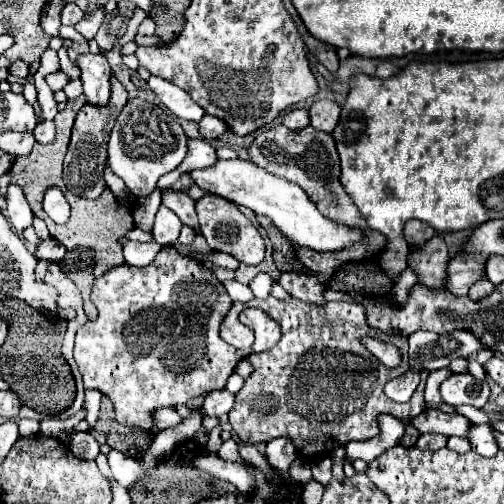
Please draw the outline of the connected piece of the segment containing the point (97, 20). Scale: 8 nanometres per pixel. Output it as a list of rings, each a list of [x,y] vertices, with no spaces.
[[[101,10],[101,12],[95,12],[95,14],[87,14],[81,22],[75,24],[75,30],[77,30],[79,34],[83,34],[87,40],[93,40],[93,36],[97,34],[97,28],[99,28],[101,22],[103,22],[103,16],[105,16],[103,10]]]

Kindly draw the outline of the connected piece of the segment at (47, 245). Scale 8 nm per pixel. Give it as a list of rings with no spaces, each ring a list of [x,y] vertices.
[[[53,238],[43,240],[37,250],[35,250],[35,258],[45,258],[45,260],[61,260],[65,256],[65,246],[55,242]]]

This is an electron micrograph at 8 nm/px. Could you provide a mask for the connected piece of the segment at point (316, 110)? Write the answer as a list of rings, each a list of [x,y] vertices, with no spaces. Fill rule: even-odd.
[[[319,100],[313,102],[309,108],[309,116],[311,116],[311,126],[317,130],[323,130],[327,134],[333,132],[333,128],[339,122],[339,104],[333,100]]]

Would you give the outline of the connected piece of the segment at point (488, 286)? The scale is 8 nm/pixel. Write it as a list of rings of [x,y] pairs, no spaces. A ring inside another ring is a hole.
[[[483,278],[483,280],[479,280],[479,282],[475,282],[475,284],[471,286],[471,290],[469,290],[469,294],[467,294],[467,296],[469,296],[471,300],[479,302],[479,300],[481,300],[481,298],[485,298],[493,288],[495,288],[495,286],[493,286],[487,278]]]

